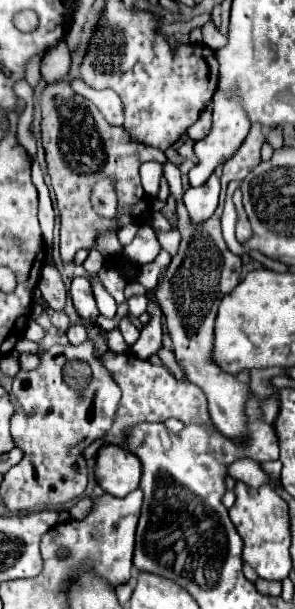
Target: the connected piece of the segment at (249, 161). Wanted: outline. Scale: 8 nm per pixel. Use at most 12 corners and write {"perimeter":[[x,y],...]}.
{"perimeter":[[254,124],[238,154],[224,164],[222,184],[241,181],[260,162],[266,140]]}

